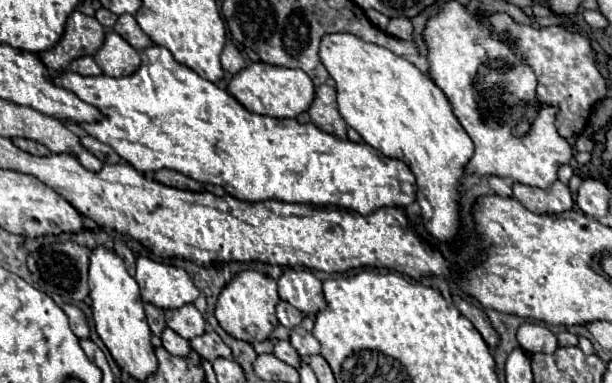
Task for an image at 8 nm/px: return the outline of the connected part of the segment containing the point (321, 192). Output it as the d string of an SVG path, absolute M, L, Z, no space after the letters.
M156 44L142 50L142 66L132 76L122 76L116 80L106 74L88 77L62 74L54 82L104 112L104 120L80 126L86 130L86 134L112 146L120 158L132 164L138 172L156 172L168 168L202 184L218 184L228 194L244 202L280 200L312 206L332 204L344 210L356 210L362 216L384 206L404 208L416 200L416 180L404 162L388 158L368 144L338 140L314 124L298 124L292 118L278 120L254 114L240 106L240 102L226 90L200 78L188 66L174 62L174 56Z

